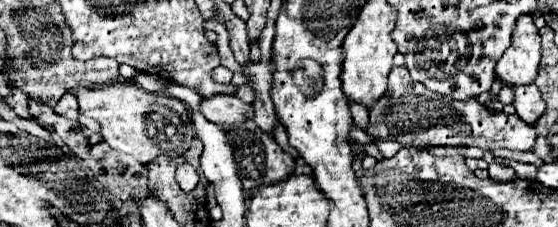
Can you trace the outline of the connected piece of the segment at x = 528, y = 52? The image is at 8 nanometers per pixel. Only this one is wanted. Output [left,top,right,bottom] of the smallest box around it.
[497,17,541,85]

